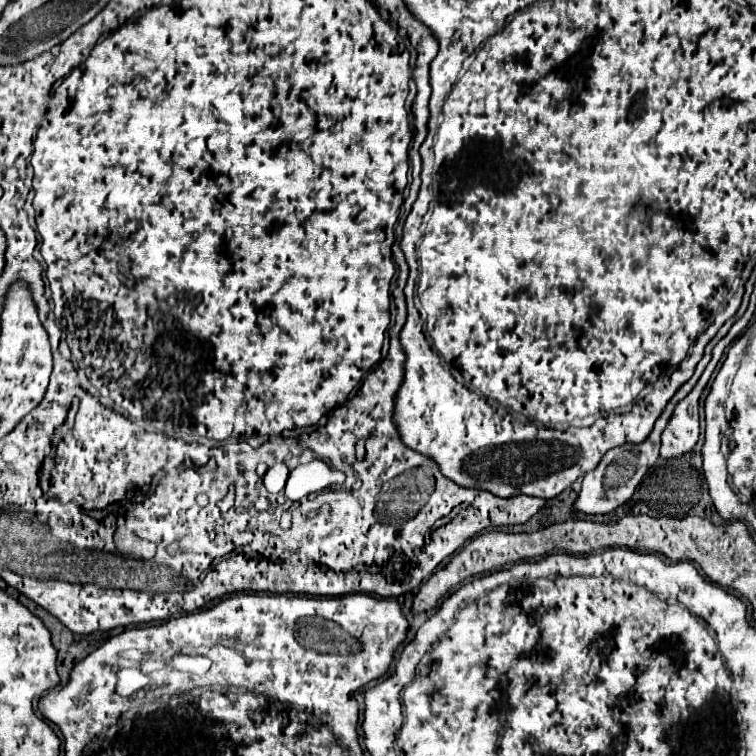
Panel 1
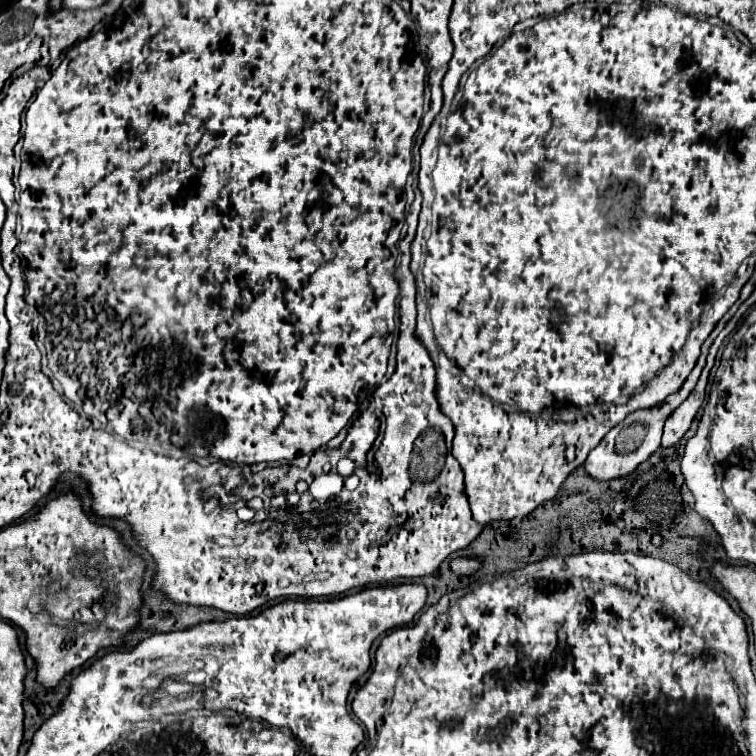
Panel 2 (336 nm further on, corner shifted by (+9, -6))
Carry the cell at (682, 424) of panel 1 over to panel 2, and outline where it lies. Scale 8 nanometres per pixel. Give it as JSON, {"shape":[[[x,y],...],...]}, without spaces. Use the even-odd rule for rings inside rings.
{"shape":[[[705,365],[703,373],[695,385],[695,389],[691,391],[691,395],[673,411],[673,415],[669,415],[669,419],[665,421],[665,429],[663,429],[663,447],[671,447],[675,445],[689,429],[691,421],[695,419],[699,407],[703,405],[703,399],[706,396],[706,388],[709,383],[709,371],[711,367]]]}

